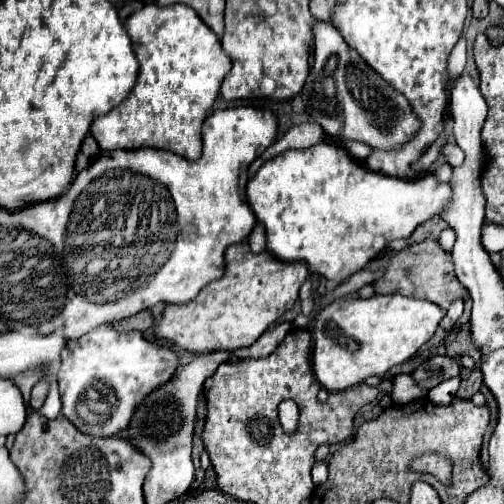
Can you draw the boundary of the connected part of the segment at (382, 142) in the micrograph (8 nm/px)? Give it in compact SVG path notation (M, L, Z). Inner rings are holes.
M317 21L315 33L315 61L307 83L301 91L305 109L311 121L319 123L329 137L341 137L347 141L359 141L371 149L401 149L421 127L421 121L411 111L409 101L395 93L393 85L377 77L363 57L351 51L341 33L331 25Z

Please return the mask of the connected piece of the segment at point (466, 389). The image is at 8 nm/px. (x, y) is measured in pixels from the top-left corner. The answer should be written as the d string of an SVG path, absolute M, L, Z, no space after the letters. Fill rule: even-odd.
M473 369L469 373L463 375L461 379L461 387L457 391L457 397L459 399L471 399L483 385L483 377L481 377L481 371L479 369Z

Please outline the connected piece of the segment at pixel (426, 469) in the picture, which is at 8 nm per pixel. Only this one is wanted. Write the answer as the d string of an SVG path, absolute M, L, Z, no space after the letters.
M427 453L427 455L415 457L411 461L411 469L417 473L429 473L429 475L437 477L443 485L451 483L451 461L445 455Z

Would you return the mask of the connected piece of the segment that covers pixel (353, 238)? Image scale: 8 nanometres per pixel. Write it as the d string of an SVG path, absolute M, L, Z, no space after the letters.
M319 143L303 151L285 151L261 165L247 185L247 199L267 231L267 251L281 261L307 261L309 271L331 281L345 281L353 273L367 267L385 243L393 239L407 239L415 227L431 217L437 217L451 201L451 185L437 183L433 175L405 181L383 173L373 173L359 165L345 147L337 143Z

